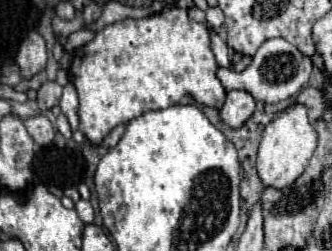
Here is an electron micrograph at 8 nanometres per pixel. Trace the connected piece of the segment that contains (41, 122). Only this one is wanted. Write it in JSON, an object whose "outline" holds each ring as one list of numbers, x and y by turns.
{"outline":[[39,114,39,116,31,116,25,120,25,128,31,134,31,138,39,144,39,146,47,146,53,142,55,136,55,128,53,124,47,120,47,116]]}

